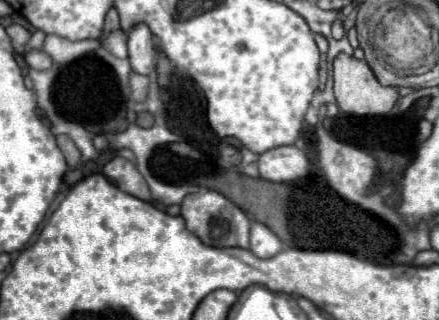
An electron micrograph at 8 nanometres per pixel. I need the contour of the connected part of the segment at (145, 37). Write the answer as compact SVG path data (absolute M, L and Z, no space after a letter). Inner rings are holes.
M143 22L133 24L127 46L129 46L129 62L133 72L151 74L155 70L155 48L149 26Z

